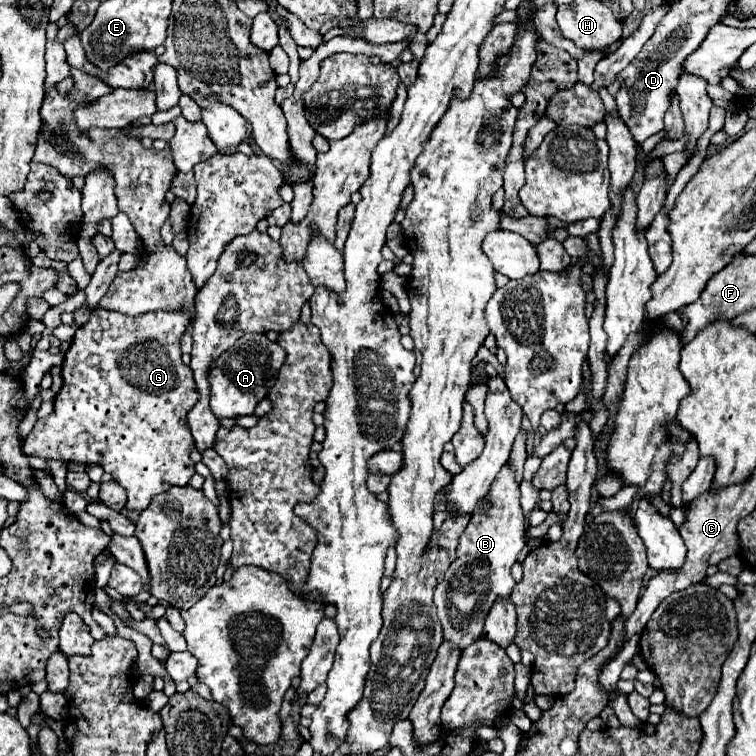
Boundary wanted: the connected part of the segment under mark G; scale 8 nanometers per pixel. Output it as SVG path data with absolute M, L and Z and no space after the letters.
M97 309L91 319L81 325L73 337L73 343L65 355L65 363L63 363L63 387L61 391L55 395L55 409L49 417L45 419L37 419L33 431L27 435L27 439L23 441L23 451L27 455L37 455L37 457L53 457L53 459L63 459L63 461L77 461L77 463L99 463L105 473L111 473L115 481L119 481L125 489L127 489L127 509L131 511L143 511L149 503L151 497L155 497L157 493L167 491L171 485L187 485L189 479L195 473L195 465L189 459L189 451L193 447L193 437L189 433L187 427L187 411L197 403L197 391L195 391L195 383L193 383L193 375L191 369L181 361L181 335L187 329L187 313L169 313L169 311L151 311L151 313L143 313L137 317L127 317L121 313L113 313L113 311L105 311L105 309Z

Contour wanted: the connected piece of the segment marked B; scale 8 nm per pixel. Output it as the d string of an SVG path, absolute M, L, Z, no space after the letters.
M507 463L497 481L491 485L489 501L493 503L489 513L475 509L467 529L463 531L457 547L457 559L449 565L443 581L435 589L435 605L439 619L443 623L445 639L455 647L465 649L483 633L483 621L497 597L509 597L515 579L511 577L511 567L517 561L517 555L525 547L527 521L519 503L519 483L515 481L515 469Z

